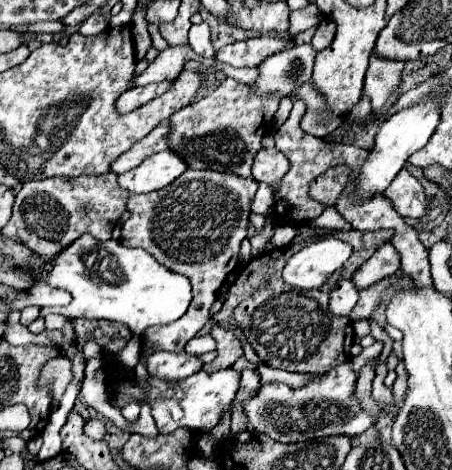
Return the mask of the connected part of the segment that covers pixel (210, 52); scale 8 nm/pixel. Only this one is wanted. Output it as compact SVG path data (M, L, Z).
M206 23L200 25L192 25L190 27L190 39L188 39L190 47L194 49L196 55L200 57L214 57L214 49L210 43L210 27Z

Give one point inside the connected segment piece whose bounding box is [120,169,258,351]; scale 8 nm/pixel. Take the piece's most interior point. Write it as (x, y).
(195, 226)

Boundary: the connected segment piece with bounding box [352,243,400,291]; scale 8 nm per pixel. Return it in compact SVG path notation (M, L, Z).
M384 243L352 277L352 283L358 291L368 289L376 285L378 281L394 275L400 269L400 255L398 251L390 245Z

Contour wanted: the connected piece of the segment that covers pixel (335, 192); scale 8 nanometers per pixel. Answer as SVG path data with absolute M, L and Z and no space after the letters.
M336 165L332 169L328 169L324 175L316 177L312 181L310 187L310 197L322 205L334 205L338 195L346 189L348 181L350 181L350 169L344 165Z

